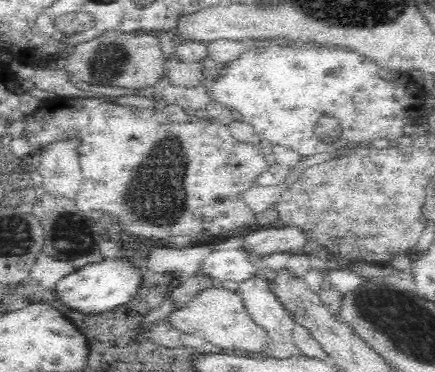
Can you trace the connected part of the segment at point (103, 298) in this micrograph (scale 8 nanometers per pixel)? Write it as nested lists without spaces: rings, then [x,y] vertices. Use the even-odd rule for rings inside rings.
[[[117,258],[116,260],[100,260],[80,267],[80,270],[65,276],[56,283],[55,296],[66,306],[84,314],[90,312],[104,312],[112,310],[120,304],[126,304],[136,295],[143,281],[142,272],[131,258]]]

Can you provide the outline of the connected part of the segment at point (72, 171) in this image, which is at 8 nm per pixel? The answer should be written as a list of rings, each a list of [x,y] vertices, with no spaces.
[[[70,136],[64,140],[54,140],[39,149],[34,167],[42,175],[46,192],[64,198],[75,198],[83,180],[80,143],[81,138]]]

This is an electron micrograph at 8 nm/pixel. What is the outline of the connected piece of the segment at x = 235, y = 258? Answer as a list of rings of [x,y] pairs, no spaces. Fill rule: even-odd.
[[[241,246],[233,250],[216,250],[210,253],[202,263],[201,272],[205,272],[218,283],[225,280],[242,282],[257,274],[257,261]]]

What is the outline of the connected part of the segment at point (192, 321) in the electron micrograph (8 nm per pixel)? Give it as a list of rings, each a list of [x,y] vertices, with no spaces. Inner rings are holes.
[[[217,284],[201,290],[192,300],[188,300],[176,309],[168,318],[174,328],[179,328],[186,334],[200,334],[210,344],[220,348],[242,348],[248,352],[263,352],[265,355],[270,344],[269,332],[250,319],[242,297],[237,293]]]

